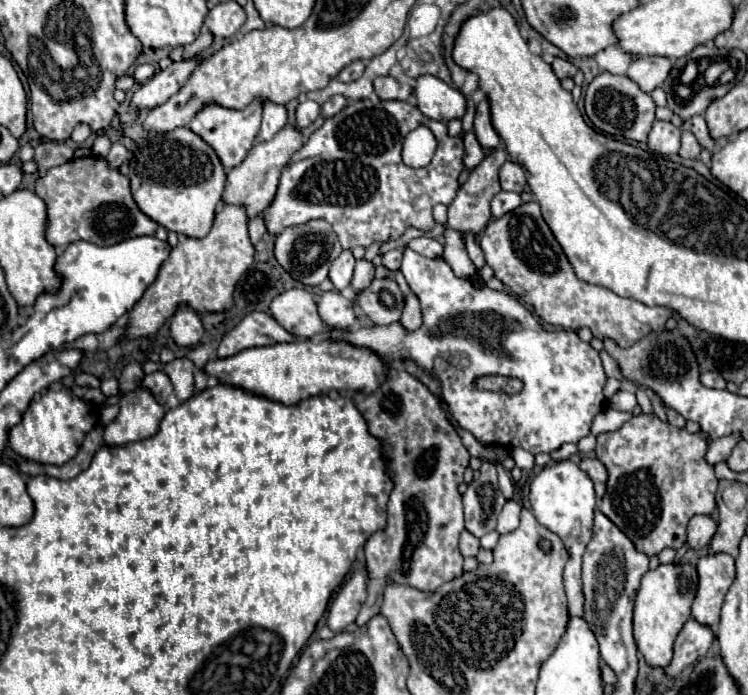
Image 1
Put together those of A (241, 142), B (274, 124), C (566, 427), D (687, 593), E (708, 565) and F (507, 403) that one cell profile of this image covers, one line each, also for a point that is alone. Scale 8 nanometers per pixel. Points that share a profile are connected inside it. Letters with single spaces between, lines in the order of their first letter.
A
B
C F
D
E

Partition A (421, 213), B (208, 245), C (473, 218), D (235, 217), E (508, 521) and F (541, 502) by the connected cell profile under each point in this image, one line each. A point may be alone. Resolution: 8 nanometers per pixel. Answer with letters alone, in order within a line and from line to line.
A
B D
C
E
F

